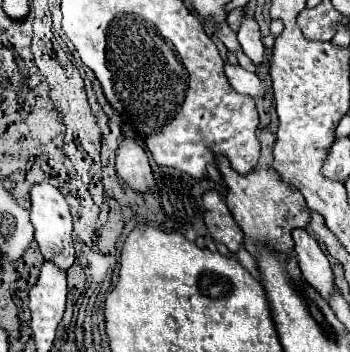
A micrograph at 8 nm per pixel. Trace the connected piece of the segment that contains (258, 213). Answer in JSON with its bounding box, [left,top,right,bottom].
[217,155,311,251]

